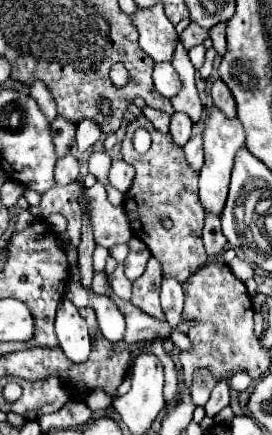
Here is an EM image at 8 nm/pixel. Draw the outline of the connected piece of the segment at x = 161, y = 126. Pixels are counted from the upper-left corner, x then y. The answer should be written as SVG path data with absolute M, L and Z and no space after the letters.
M145 107L143 109L143 115L153 123L153 127L159 133L169 133L169 115L167 113L157 111L157 109L151 109L151 107Z

